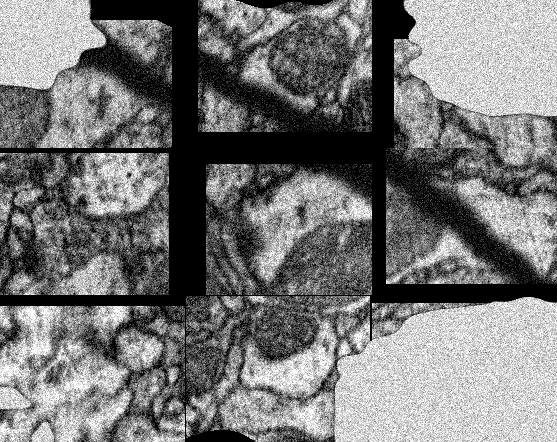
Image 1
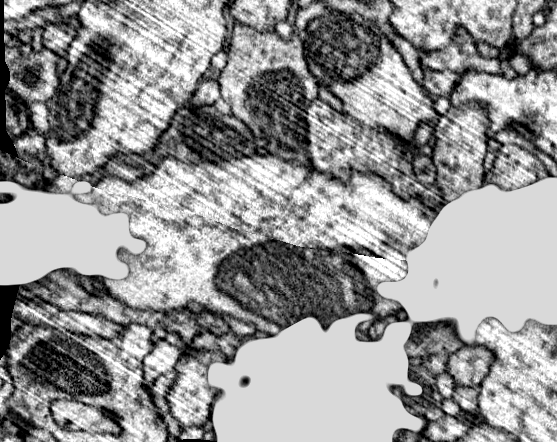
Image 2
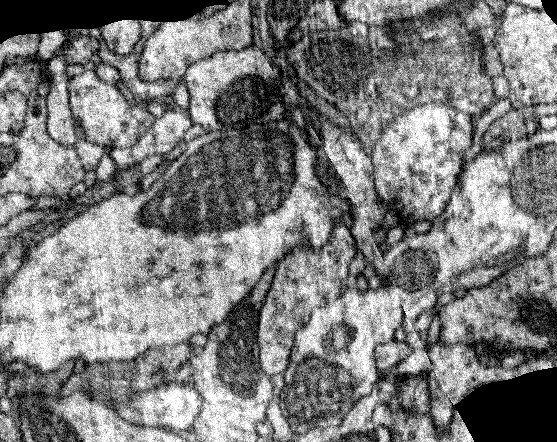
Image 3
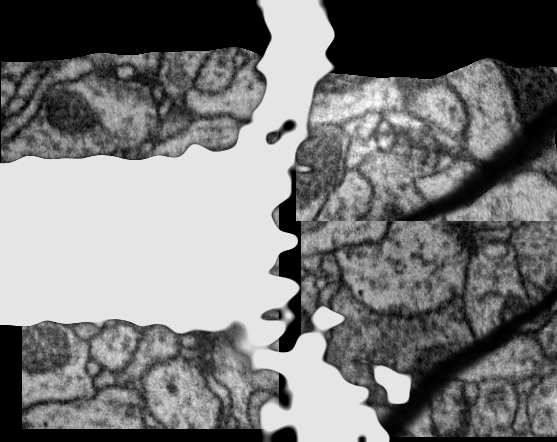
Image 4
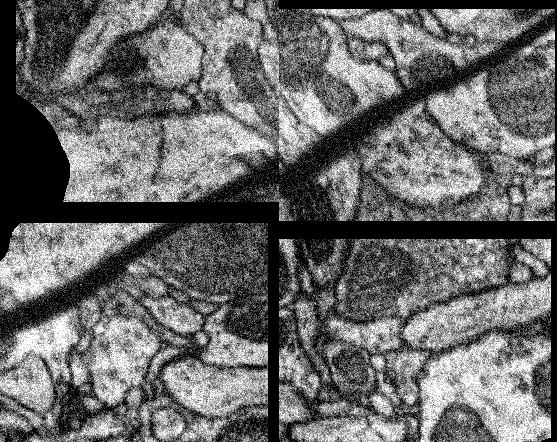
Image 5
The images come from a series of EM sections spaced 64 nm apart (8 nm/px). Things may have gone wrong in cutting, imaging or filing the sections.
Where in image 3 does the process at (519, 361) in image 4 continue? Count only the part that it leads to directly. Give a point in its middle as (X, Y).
(324, 15)

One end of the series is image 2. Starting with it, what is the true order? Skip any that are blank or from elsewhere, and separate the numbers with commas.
2, 1, 3, 5, 4

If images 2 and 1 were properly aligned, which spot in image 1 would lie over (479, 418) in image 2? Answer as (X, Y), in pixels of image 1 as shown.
(132, 409)

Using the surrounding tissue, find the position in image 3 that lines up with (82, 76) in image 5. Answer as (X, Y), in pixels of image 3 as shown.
(84, 415)

